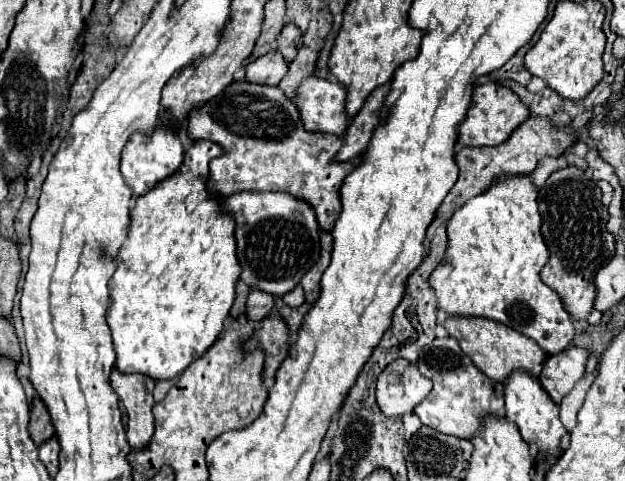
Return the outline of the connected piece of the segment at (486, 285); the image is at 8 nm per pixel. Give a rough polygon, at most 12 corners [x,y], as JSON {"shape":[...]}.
{"shape":[[500,177],[448,221],[446,317],[496,319],[548,355],[574,325],[540,281],[538,191]]}

